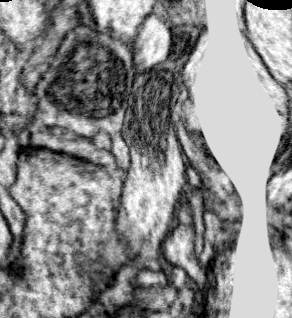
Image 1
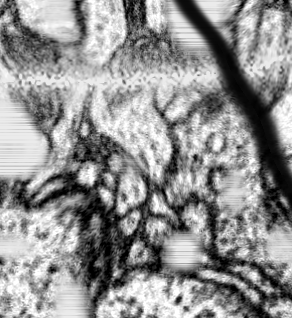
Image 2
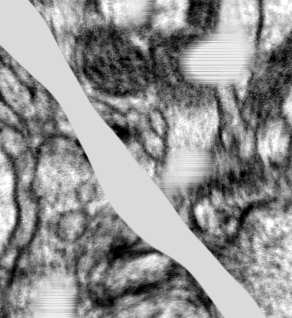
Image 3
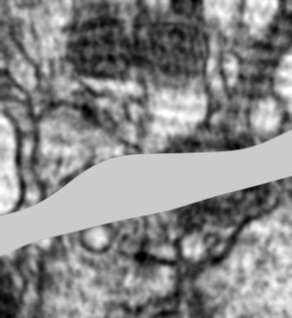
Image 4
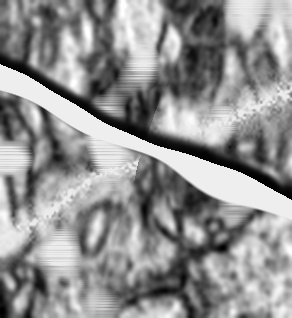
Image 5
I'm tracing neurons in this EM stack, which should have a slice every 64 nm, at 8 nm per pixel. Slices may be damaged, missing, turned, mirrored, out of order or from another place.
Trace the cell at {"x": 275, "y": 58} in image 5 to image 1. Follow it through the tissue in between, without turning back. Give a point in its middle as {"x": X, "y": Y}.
{"x": 268, "y": 19}

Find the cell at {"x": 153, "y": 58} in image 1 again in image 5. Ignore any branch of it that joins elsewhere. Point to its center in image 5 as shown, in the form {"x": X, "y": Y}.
{"x": 171, "y": 49}

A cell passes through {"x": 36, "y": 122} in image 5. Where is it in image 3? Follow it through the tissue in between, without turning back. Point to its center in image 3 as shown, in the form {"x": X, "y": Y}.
{"x": 14, "y": 92}

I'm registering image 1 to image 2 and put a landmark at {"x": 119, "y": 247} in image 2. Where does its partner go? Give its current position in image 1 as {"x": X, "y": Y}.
{"x": 189, "y": 299}

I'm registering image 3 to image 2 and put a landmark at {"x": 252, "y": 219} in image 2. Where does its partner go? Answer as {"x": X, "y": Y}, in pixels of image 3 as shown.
{"x": 44, "y": 271}

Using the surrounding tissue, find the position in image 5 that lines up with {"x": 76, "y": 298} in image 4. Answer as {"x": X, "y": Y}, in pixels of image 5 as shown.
{"x": 62, "y": 308}

